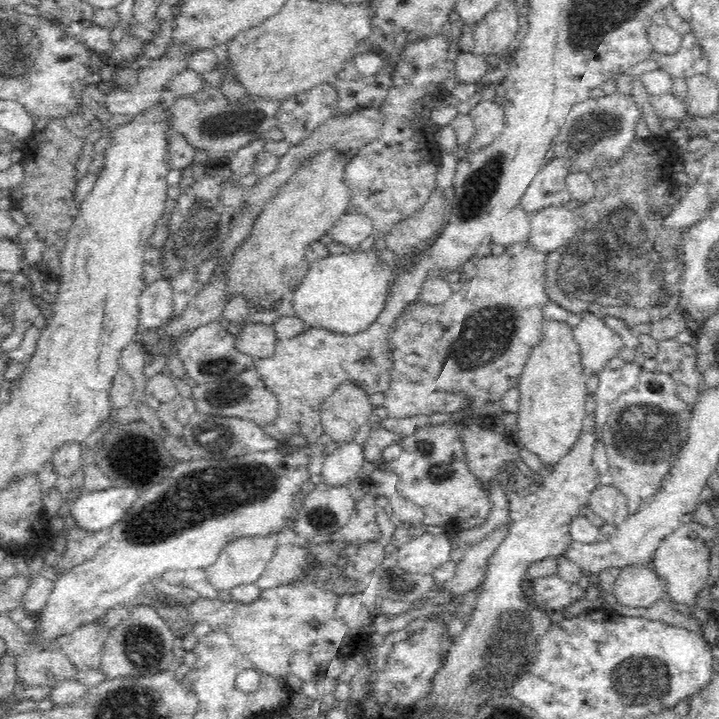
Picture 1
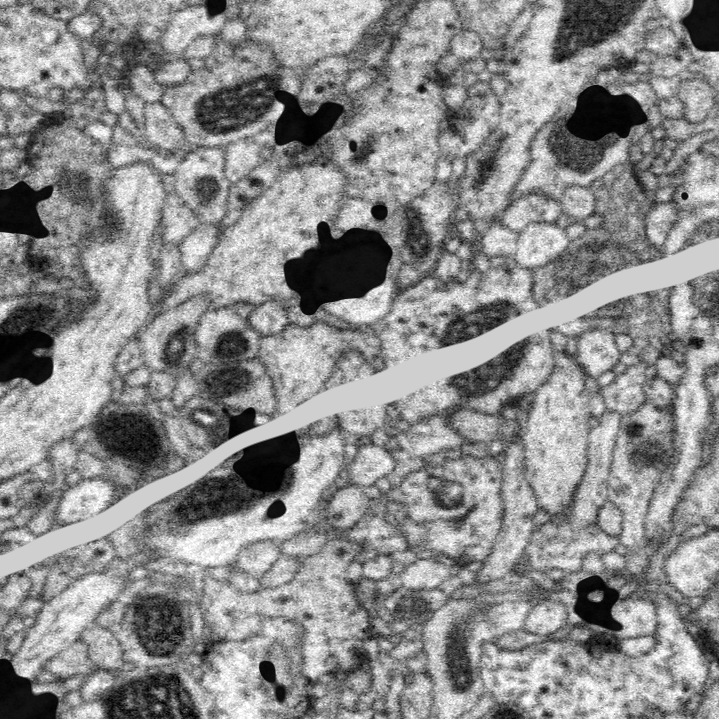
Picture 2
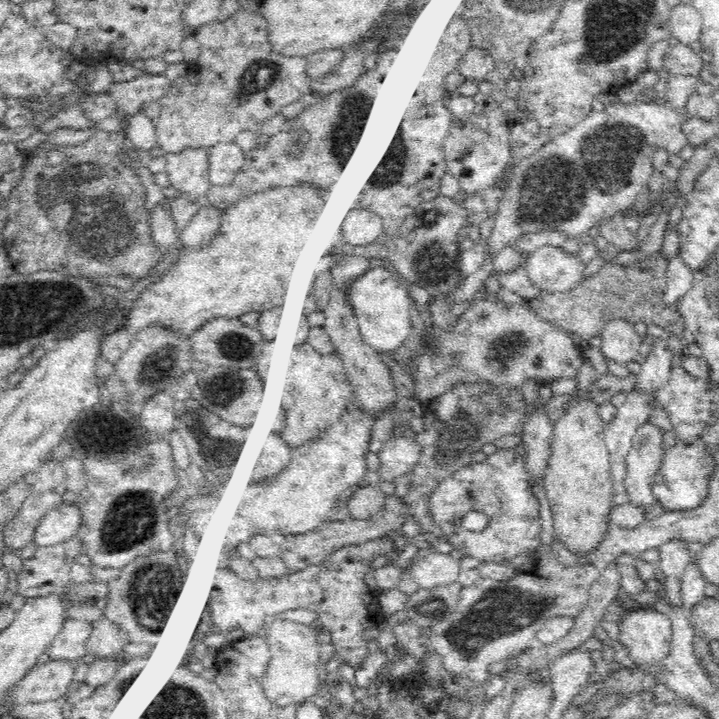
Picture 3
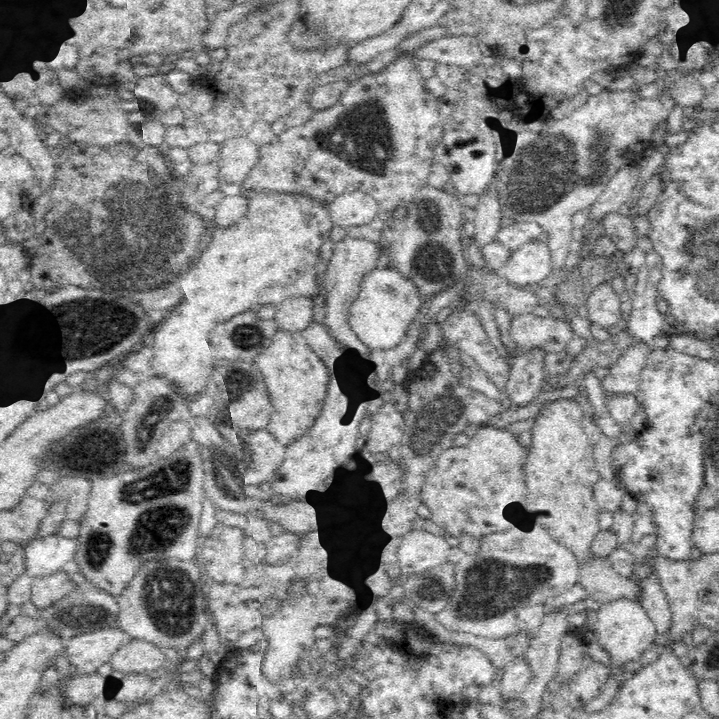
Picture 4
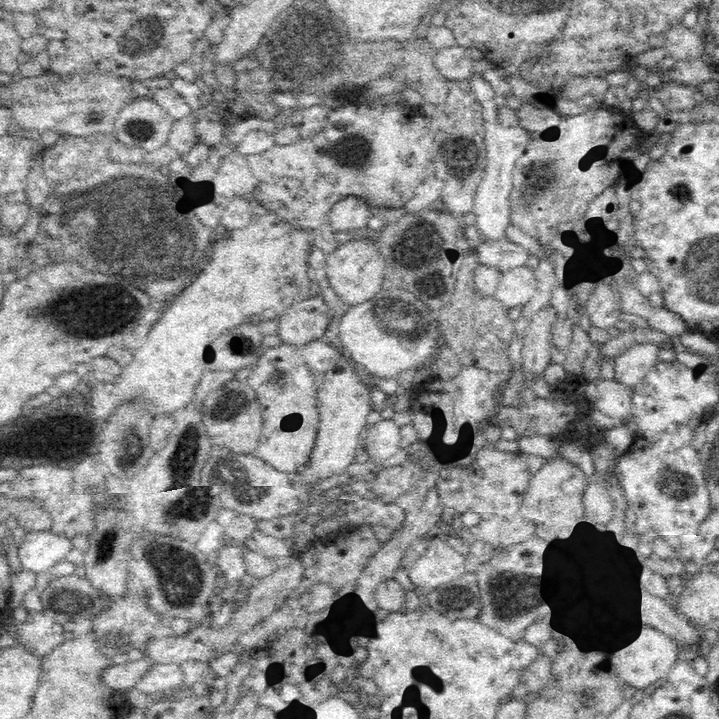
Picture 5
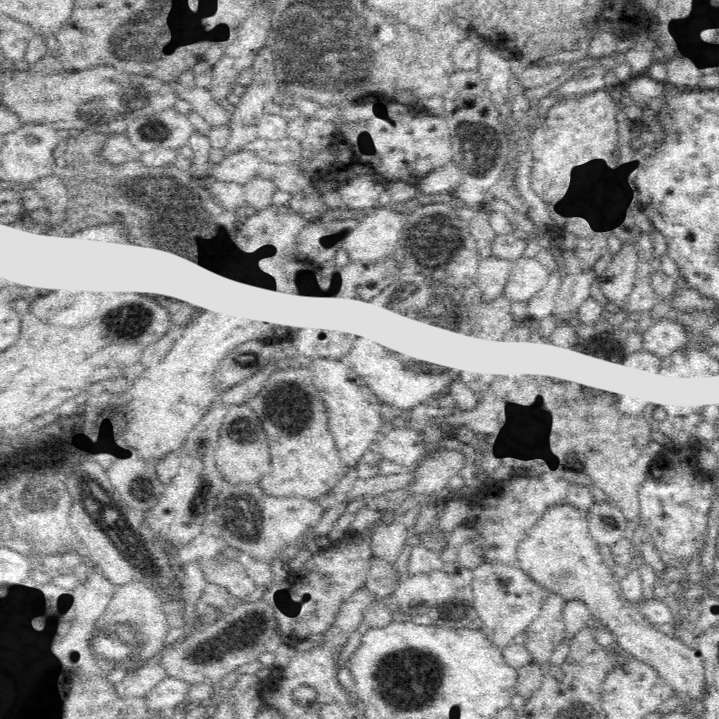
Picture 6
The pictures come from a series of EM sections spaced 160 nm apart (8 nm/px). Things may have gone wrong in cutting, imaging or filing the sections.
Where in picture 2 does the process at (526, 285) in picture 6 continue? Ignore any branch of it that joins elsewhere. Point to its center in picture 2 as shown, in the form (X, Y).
(540, 245)

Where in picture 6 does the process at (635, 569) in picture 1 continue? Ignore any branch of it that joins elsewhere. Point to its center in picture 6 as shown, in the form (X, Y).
(635, 690)

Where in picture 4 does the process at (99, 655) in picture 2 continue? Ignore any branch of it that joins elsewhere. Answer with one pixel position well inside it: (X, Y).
(134, 658)

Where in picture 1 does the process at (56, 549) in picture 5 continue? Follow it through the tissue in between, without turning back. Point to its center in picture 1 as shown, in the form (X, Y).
(93, 511)

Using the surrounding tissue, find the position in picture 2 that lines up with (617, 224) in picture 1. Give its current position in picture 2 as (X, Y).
(607, 223)

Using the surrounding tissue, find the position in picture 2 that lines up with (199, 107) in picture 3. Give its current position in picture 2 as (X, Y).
(214, 107)

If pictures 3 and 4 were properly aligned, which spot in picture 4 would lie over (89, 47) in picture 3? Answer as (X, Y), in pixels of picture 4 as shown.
(102, 64)

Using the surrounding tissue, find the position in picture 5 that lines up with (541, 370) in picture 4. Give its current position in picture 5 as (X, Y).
(533, 382)

